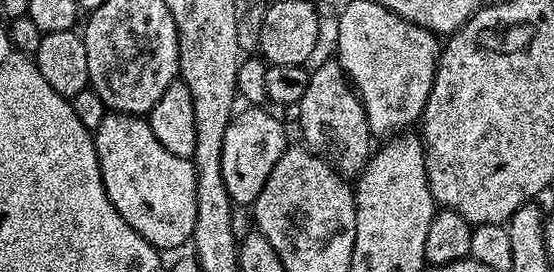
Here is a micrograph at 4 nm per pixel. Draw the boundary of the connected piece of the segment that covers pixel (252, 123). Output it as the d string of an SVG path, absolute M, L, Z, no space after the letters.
M248 114L229 122L226 134L222 136L221 172L226 184L228 199L233 207L251 207L262 192L270 172L284 154L284 130L268 114Z

